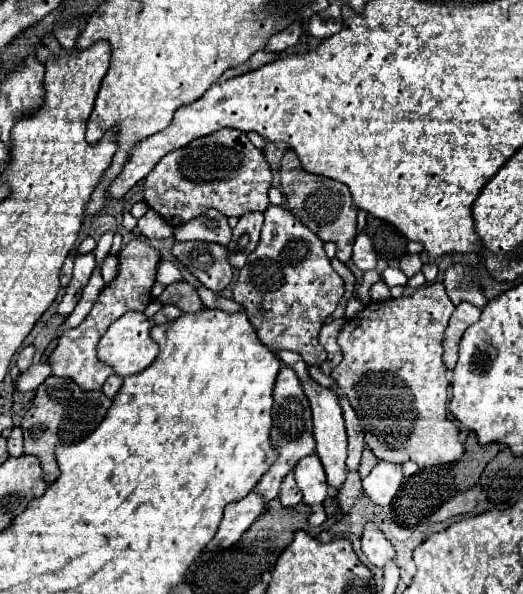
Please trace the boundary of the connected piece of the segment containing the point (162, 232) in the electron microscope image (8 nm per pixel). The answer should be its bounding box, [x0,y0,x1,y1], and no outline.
[138,209,172,240]

